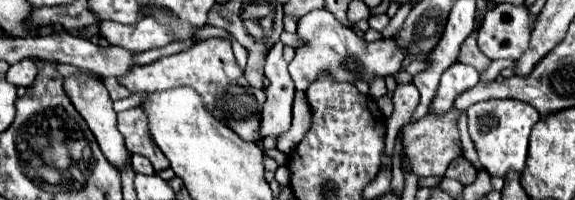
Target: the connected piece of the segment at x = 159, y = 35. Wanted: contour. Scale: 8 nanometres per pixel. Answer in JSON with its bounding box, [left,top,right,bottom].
[98,17,172,53]

